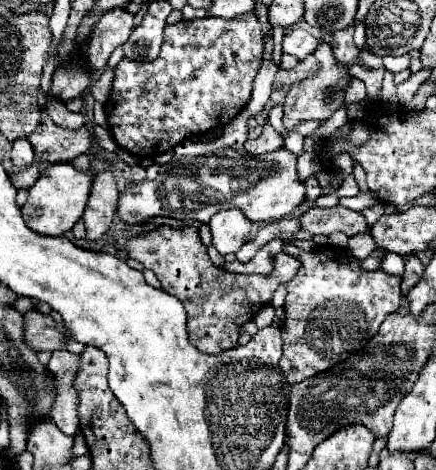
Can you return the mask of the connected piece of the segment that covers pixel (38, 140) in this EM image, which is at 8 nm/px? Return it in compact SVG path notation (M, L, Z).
M43 111L41 125L37 131L33 131L33 135L29 135L29 143L37 153L43 153L43 157L37 161L59 163L73 161L77 155L87 153L93 145L93 135L85 125L79 129L63 129Z

